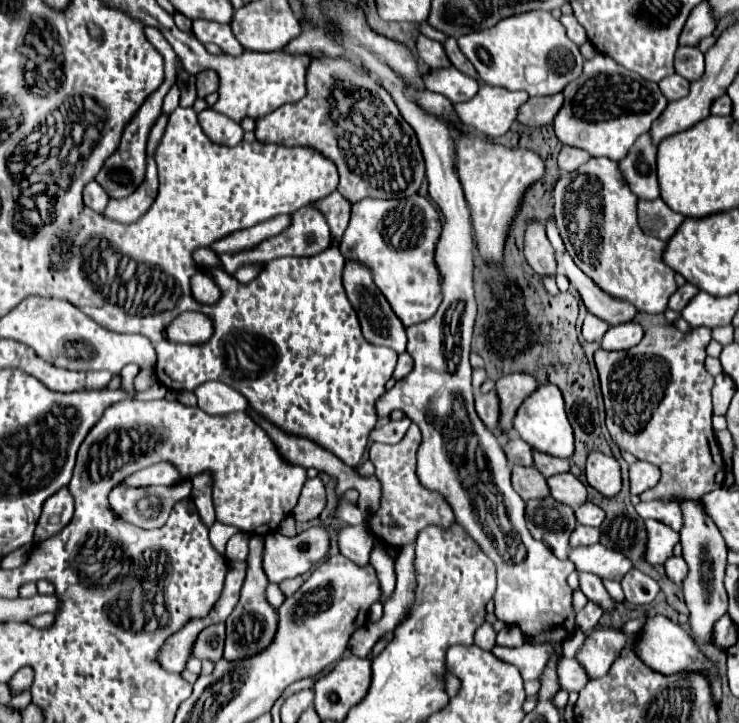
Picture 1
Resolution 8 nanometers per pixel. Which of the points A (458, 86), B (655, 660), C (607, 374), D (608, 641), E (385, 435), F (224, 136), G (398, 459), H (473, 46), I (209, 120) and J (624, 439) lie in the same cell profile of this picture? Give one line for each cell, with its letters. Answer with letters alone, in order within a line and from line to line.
A
B
C J
D
E
F I
G
H

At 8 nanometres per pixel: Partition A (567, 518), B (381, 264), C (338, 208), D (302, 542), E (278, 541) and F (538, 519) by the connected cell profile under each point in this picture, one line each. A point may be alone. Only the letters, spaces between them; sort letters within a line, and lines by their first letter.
A F
B
C
D E

